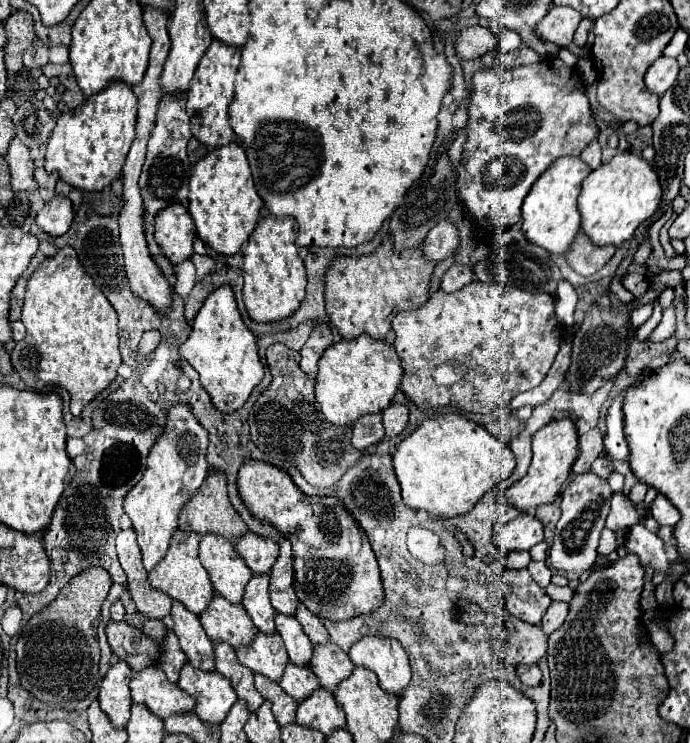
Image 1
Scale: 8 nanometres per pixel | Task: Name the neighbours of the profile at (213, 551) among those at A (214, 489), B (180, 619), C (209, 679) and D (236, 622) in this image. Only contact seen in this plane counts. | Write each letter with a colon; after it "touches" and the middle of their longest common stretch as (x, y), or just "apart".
A: touches (217, 534)
B: apart
C: apart
D: touches (226, 598)

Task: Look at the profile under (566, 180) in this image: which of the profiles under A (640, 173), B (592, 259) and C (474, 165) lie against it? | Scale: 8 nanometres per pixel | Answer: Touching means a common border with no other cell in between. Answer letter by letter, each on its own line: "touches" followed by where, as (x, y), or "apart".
A: touches (576, 200)
B: touches (571, 243)
C: touches (539, 176)

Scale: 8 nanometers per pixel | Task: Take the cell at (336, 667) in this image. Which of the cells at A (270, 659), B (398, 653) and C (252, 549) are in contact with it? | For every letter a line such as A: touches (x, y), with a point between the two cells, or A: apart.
A: apart
B: touches (350, 659)
C: apart

